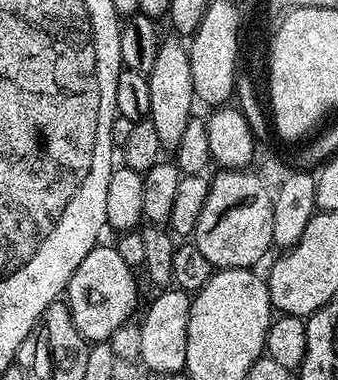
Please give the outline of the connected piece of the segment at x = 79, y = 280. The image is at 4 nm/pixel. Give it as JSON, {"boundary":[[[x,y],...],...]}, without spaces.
{"boundary":[[[95,246],[88,258],[84,258],[80,266],[76,266],[64,293],[65,302],[72,314],[72,322],[87,342],[109,341],[110,335],[117,328],[123,328],[133,317],[130,315],[138,304],[135,269],[130,268],[124,258],[120,258],[117,247],[102,247]]]}

